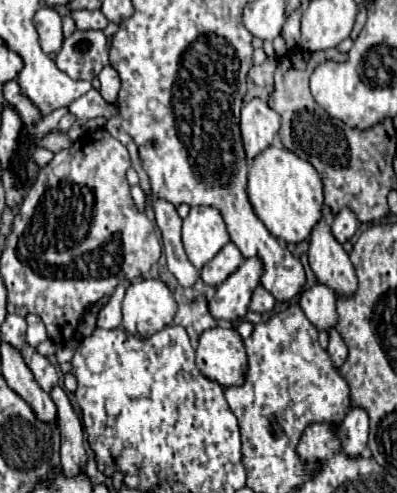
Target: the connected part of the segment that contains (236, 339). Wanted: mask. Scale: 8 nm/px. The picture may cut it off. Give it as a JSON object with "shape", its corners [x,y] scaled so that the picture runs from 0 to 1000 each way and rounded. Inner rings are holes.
{"shape":[[[567,663],[516,671],[496,704],[496,748],[562,789],[612,781],[622,724],[607,680],[592,667]]]}

